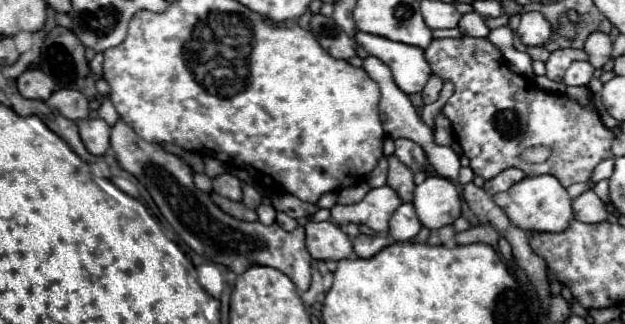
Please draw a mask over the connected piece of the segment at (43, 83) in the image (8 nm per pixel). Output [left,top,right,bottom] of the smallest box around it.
[17,69,55,101]

